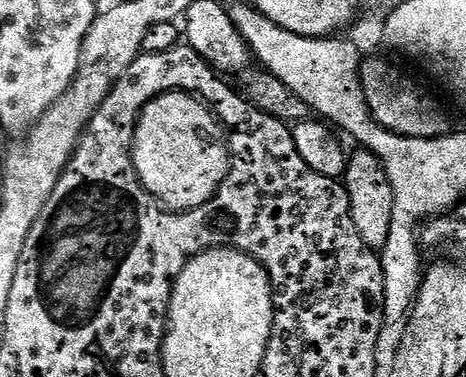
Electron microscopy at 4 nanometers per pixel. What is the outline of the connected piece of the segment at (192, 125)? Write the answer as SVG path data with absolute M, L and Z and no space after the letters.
M170 92L149 101L139 115L131 156L138 179L169 211L184 213L211 201L228 177L232 160L229 145L215 140L218 122L200 98Z

